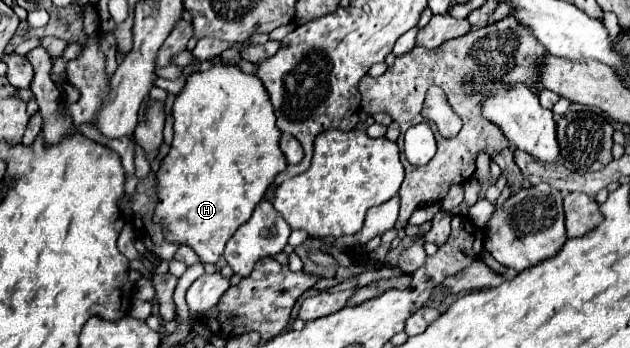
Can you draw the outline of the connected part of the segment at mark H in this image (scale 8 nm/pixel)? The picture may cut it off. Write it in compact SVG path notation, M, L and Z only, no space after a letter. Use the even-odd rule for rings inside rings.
M218 64L206 72L190 74L174 100L172 115L172 146L156 174L160 202L154 218L164 226L168 240L192 246L202 262L214 264L222 256L228 238L252 216L266 188L286 168L286 158L278 146L282 132L276 126L274 108L260 78L244 74L238 66L230 64Z

